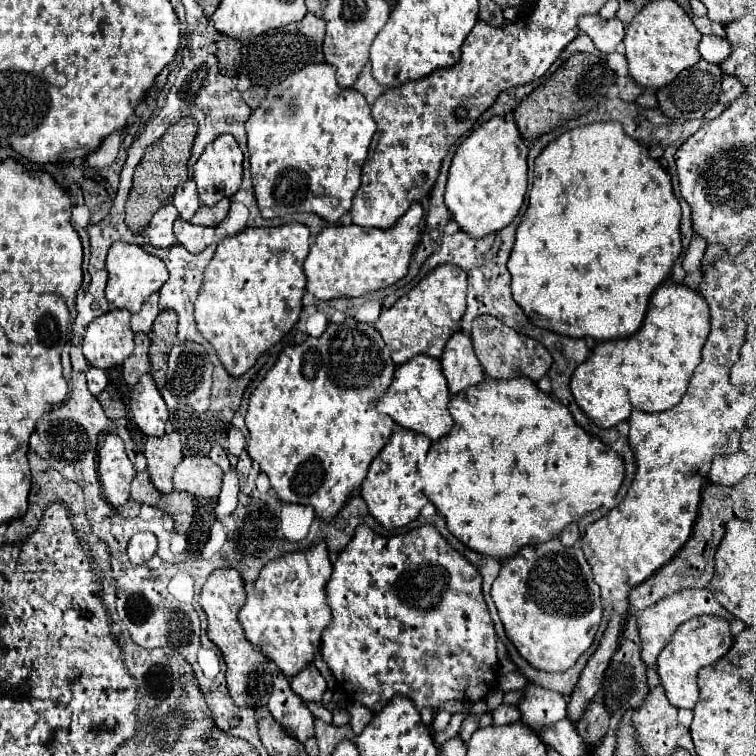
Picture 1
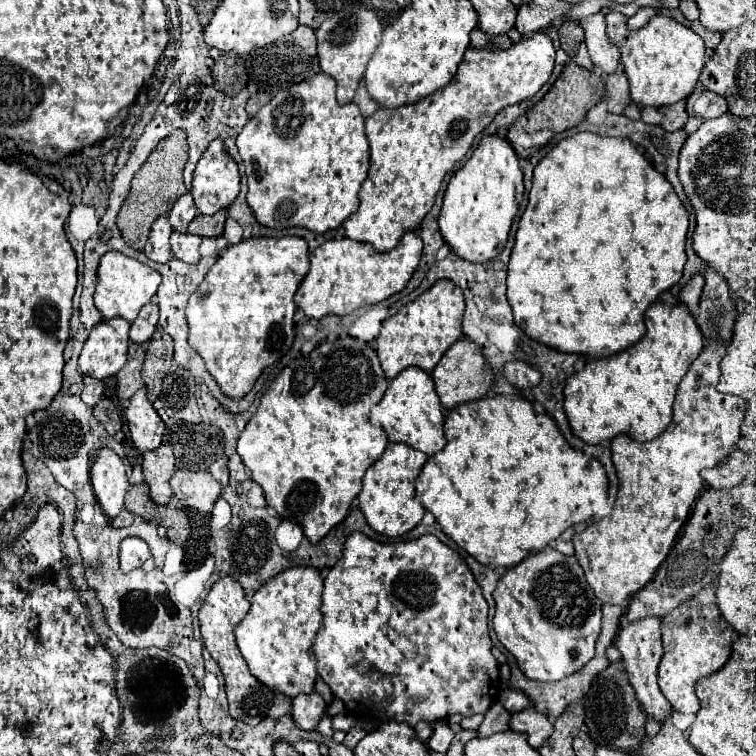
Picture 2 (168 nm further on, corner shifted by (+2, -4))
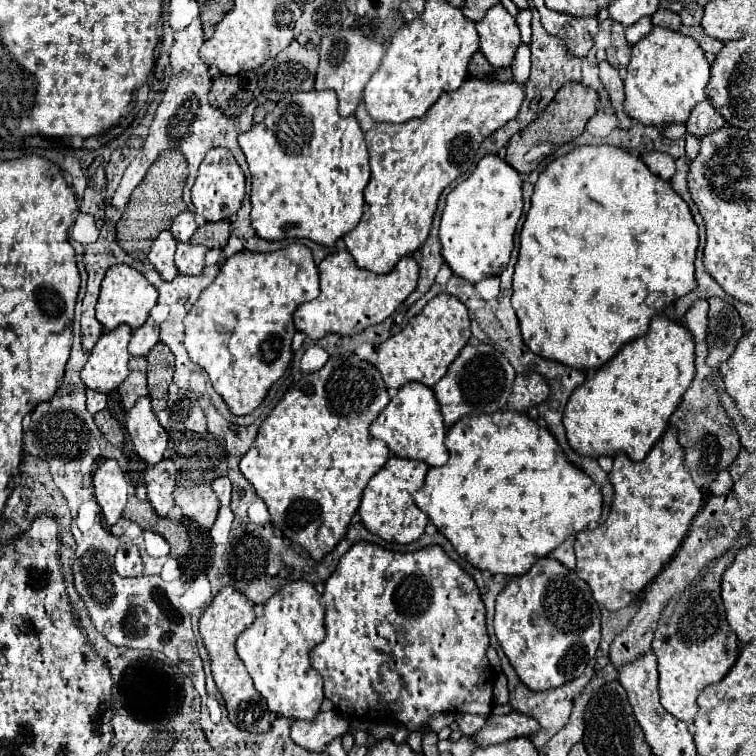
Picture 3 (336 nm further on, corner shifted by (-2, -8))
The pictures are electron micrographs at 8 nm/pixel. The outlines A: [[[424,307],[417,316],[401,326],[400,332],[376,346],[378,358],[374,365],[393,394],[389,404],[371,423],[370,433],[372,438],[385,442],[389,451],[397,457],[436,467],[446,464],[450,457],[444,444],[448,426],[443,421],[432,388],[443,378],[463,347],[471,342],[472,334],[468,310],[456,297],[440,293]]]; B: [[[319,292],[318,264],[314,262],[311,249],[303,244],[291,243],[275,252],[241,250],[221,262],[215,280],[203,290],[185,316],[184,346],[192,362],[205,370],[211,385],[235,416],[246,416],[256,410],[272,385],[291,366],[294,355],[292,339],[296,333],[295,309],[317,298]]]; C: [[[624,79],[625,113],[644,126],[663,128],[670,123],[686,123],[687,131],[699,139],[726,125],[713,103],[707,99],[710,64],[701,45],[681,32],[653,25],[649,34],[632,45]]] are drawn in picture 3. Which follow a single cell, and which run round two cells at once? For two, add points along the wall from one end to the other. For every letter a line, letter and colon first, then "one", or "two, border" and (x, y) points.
A: two, border (431, 388), (420, 381), (414, 380), (405, 383), (393, 392)
B: one
C: two, border (706, 99), (699, 101), (690, 110), (686, 122)

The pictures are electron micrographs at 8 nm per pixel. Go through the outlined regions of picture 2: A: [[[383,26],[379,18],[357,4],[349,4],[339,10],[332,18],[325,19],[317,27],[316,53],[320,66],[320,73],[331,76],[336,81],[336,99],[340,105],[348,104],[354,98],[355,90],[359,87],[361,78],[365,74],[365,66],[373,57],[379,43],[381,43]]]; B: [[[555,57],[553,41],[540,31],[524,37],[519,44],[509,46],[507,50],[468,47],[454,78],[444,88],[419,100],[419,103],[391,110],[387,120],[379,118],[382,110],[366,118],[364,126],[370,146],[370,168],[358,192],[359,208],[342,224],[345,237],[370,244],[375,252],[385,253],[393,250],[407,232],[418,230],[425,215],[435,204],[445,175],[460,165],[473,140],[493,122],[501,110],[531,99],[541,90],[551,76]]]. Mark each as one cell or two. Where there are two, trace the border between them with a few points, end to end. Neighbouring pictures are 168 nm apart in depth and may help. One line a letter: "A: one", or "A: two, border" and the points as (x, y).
A: one
B: one

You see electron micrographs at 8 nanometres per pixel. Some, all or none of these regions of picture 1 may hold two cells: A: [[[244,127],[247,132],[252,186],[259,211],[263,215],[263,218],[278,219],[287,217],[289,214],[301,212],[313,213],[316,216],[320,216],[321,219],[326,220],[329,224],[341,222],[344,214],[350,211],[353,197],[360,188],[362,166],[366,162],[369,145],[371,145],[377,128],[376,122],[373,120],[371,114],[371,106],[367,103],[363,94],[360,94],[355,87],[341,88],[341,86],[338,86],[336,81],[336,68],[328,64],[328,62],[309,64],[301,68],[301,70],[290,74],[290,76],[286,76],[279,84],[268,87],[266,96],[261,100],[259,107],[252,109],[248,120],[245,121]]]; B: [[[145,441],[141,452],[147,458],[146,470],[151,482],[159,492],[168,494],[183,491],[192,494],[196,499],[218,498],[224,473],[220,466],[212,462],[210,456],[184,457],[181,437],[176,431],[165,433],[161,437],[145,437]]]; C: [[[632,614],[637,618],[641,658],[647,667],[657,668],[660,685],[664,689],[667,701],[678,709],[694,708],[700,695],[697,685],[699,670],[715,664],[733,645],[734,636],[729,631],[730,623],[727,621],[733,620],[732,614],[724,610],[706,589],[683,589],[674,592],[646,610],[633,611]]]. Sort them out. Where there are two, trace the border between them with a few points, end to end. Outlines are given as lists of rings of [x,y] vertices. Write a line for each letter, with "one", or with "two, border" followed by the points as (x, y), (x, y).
A: one
B: two, border (183, 456), (174, 468), (171, 476), (174, 490)
C: two, border (726, 620), (712, 614), (703, 614), (685, 621), (674, 631), (658, 653), (656, 666)

